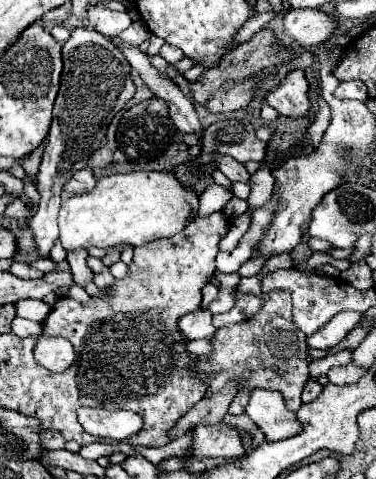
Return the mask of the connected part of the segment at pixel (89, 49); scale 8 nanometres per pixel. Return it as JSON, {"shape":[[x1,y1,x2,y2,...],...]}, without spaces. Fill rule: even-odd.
{"shape":[[89,27,73,29,69,41,63,45,63,73,61,73,61,89,53,107,53,121,45,143,45,155,37,175,37,191,41,195,39,209,29,219,29,227,33,231,35,247,41,259,49,257,51,247,59,237,57,213,61,205,61,195,65,183,71,175,83,169,93,151,97,151,105,139,107,125,113,115,135,95,135,83,131,79,131,65,125,55,119,51,113,39,103,37]]}

